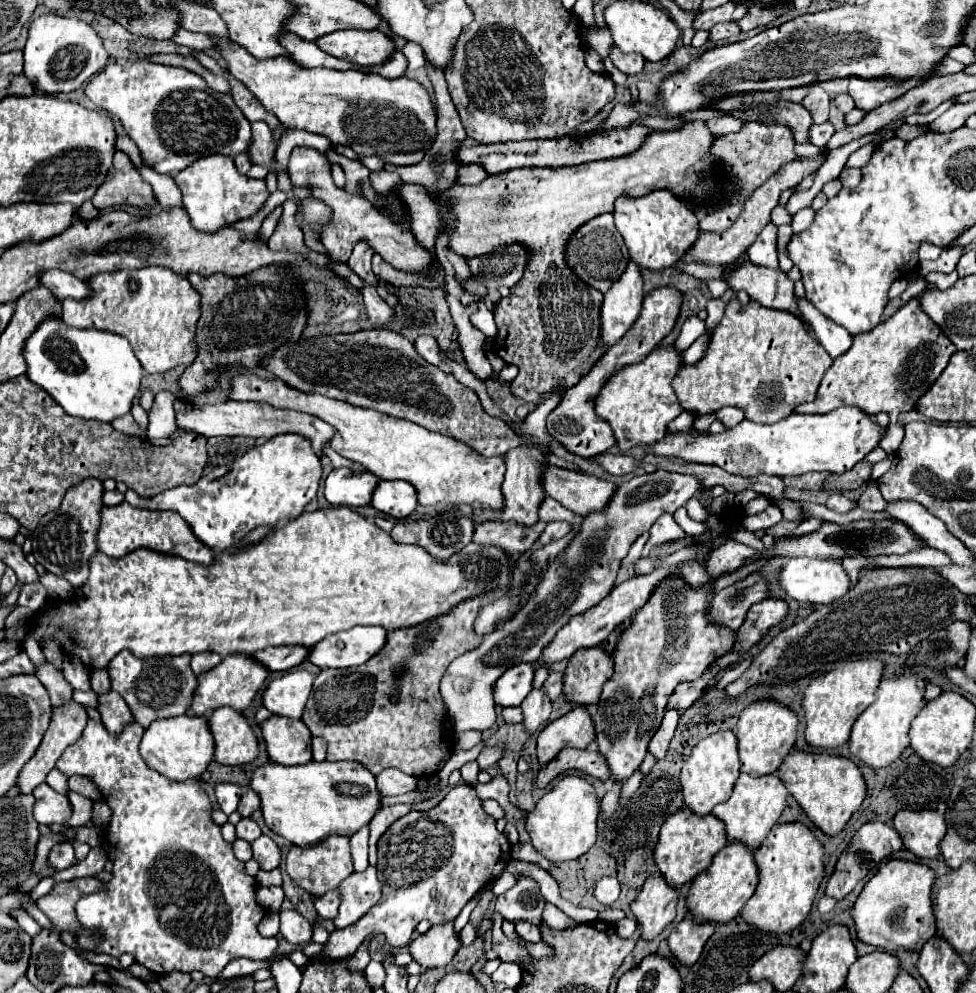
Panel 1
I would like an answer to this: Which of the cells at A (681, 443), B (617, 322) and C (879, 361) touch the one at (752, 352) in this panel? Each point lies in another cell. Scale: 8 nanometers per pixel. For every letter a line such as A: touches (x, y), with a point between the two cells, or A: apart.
A: touches (767, 423)
B: apart
C: touches (817, 389)

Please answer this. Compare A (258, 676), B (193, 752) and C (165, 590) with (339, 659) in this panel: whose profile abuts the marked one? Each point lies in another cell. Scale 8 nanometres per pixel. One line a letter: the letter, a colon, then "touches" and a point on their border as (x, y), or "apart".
A: apart
B: apart
C: touches (351, 628)

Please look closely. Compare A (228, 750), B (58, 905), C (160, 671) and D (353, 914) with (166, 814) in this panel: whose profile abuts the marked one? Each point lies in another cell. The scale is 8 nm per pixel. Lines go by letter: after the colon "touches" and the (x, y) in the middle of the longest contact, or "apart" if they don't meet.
A: apart
B: touches (78, 901)
C: touches (138, 723)
D: apart

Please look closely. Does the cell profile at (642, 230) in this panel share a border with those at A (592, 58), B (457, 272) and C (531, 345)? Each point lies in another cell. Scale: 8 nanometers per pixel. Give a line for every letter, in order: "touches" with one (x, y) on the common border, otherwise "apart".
A: apart
B: apart
C: touches (647, 194)

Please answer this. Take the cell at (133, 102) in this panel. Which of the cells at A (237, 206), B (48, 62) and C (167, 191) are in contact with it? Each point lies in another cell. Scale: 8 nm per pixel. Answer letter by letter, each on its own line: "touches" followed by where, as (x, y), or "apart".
A: touches (201, 158)
B: touches (96, 73)
C: touches (158, 172)

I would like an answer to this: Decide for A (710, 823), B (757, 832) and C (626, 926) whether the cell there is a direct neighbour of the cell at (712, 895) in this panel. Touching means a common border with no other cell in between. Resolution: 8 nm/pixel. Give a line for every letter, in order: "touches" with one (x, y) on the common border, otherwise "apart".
A: touches (711, 862)
B: touches (743, 843)
C: apart

